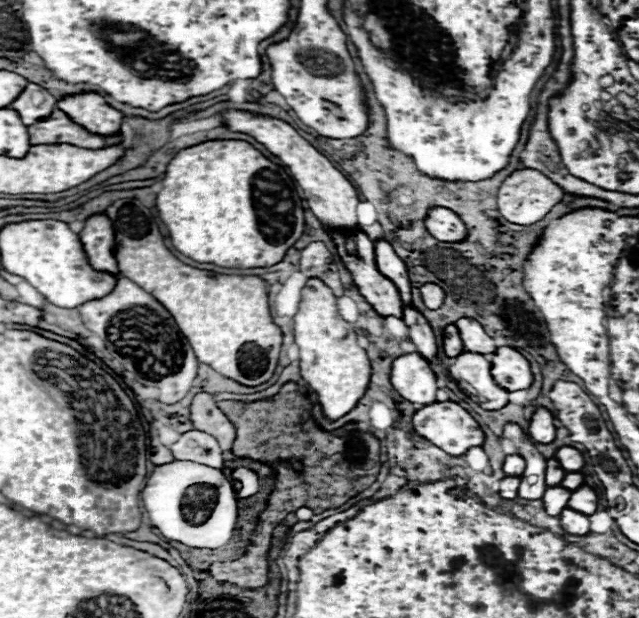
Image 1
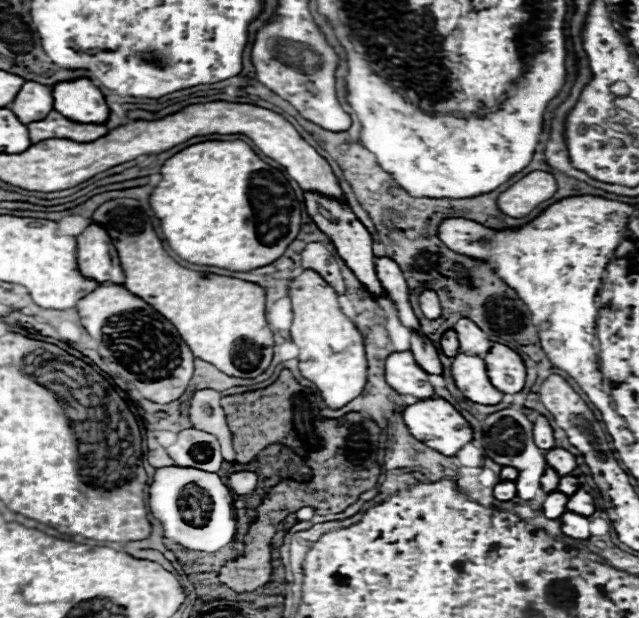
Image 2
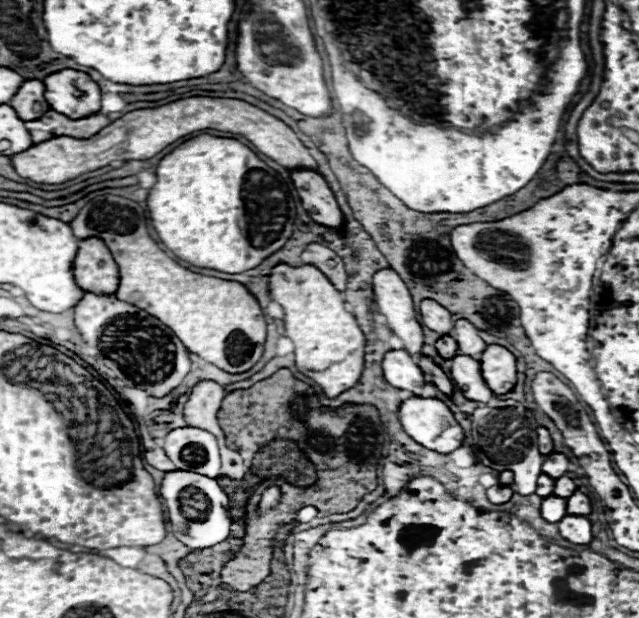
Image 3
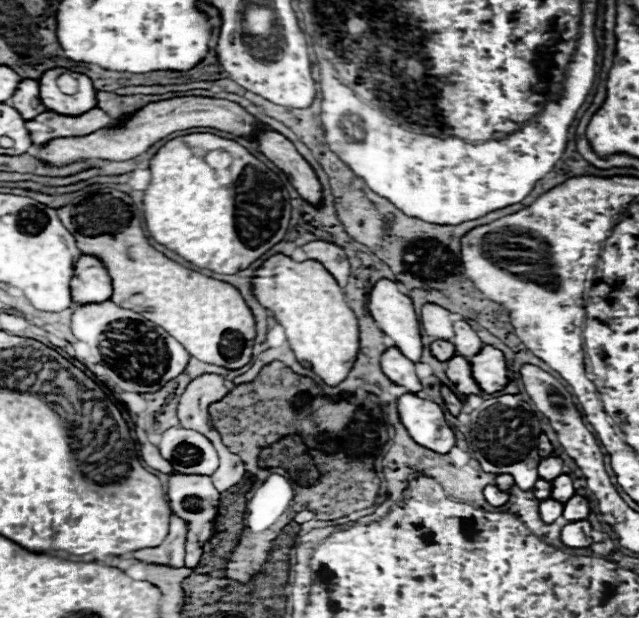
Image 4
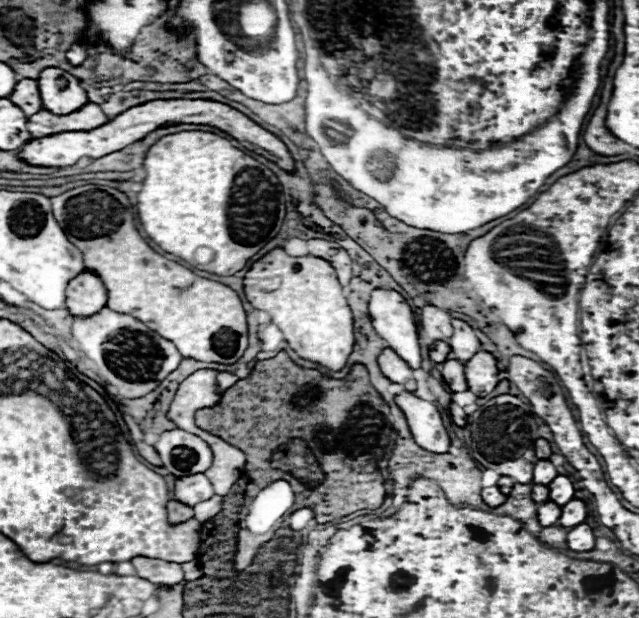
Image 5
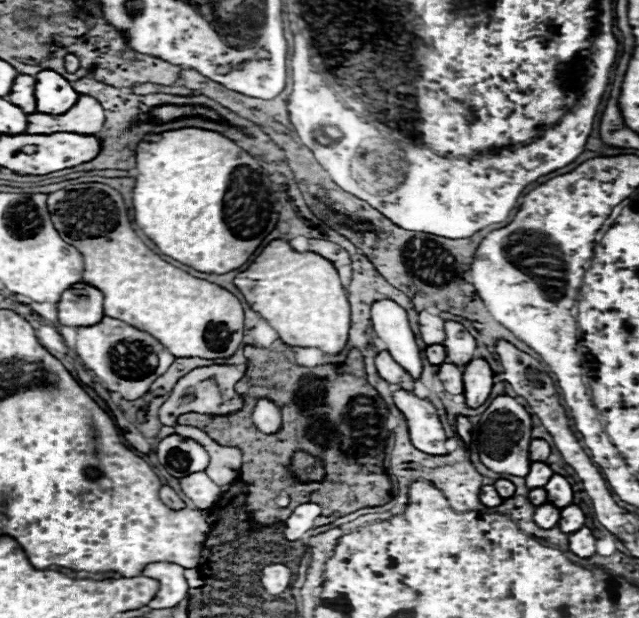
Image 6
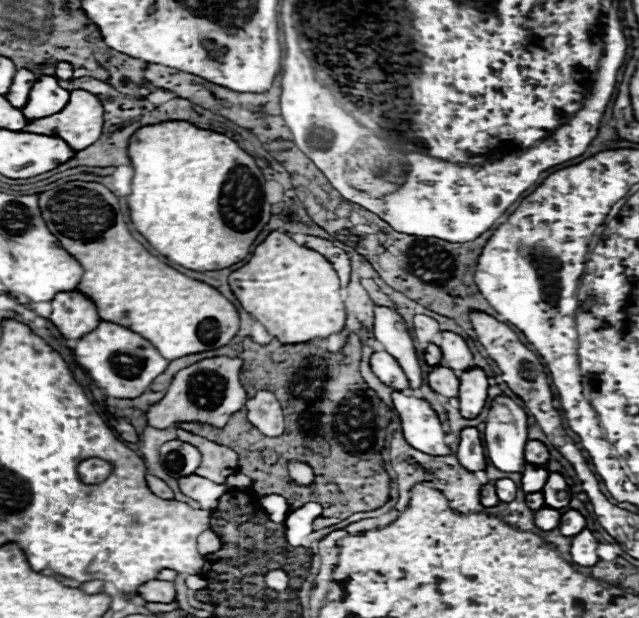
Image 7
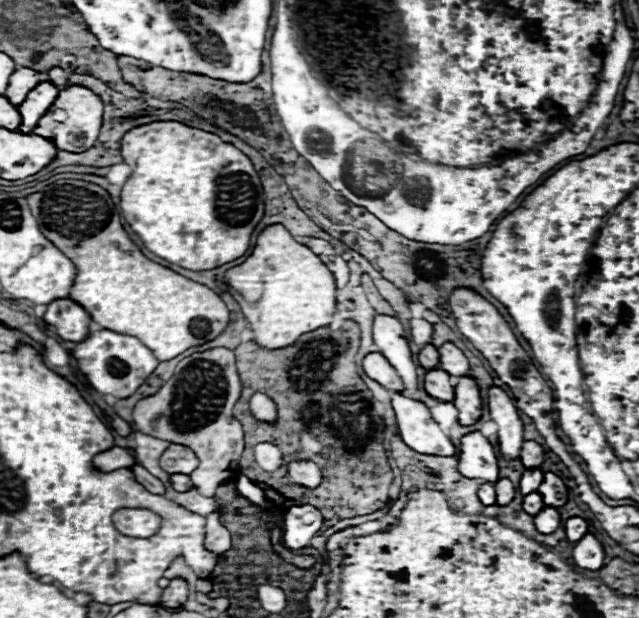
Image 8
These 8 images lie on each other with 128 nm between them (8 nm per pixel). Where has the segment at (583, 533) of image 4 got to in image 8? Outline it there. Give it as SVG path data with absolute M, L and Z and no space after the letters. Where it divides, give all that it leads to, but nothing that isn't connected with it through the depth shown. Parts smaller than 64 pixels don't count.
M586 534L582 540L578 540L578 544L574 544L572 558L580 568L600 570L604 566L604 546L592 534Z

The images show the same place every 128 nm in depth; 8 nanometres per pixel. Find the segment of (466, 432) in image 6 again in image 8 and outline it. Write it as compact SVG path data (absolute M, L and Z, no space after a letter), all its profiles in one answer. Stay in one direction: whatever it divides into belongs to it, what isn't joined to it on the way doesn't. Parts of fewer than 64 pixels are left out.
M470 432L462 436L458 470L466 478L482 478L486 482L498 480L498 458L492 444L482 436L482 432Z

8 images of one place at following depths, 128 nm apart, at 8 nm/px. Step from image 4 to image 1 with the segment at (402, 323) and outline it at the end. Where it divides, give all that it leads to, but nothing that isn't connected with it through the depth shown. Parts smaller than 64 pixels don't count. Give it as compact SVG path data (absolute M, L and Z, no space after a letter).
M374 240L374 248L376 248L376 262L378 262L378 270L394 280L402 302L410 304L410 280L408 280L408 270L406 264L402 264L402 260L398 258L398 254L394 252L392 244L388 240Z

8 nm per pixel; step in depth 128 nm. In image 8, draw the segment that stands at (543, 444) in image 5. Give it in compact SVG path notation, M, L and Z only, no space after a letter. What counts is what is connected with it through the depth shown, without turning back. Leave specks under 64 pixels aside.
M524 442L520 462L526 468L538 468L544 462L544 448L540 444L536 444L536 442Z

